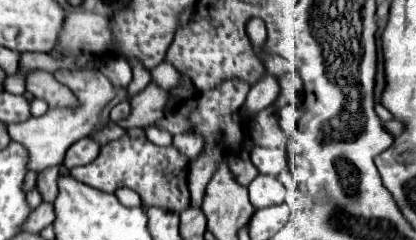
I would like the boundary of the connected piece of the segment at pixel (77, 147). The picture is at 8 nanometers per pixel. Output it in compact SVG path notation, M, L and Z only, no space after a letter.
M86 136L86 138L74 142L74 144L68 148L66 158L64 158L64 166L70 170L70 168L74 168L74 166L88 164L88 162L92 162L92 160L98 156L98 150L100 150L100 144L98 144L94 138Z

